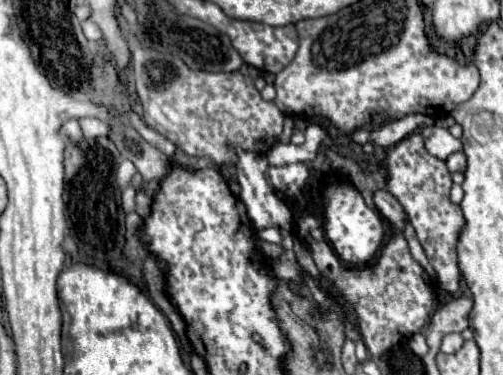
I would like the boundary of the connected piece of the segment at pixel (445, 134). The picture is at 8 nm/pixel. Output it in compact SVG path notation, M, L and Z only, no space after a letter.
M429 125L421 131L423 135L423 141L425 141L425 147L431 155L435 155L437 159L445 161L451 153L457 153L463 149L461 141L455 139L447 129L441 129L437 125Z

